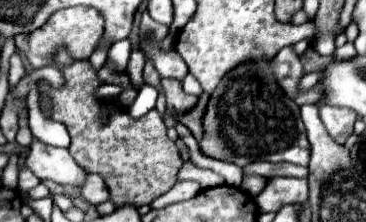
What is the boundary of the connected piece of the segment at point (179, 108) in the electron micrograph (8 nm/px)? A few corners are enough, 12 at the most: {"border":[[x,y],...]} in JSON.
{"border":[[166,80],[166,124],[174,126],[174,112],[186,112],[196,96],[182,90],[182,82]]}

